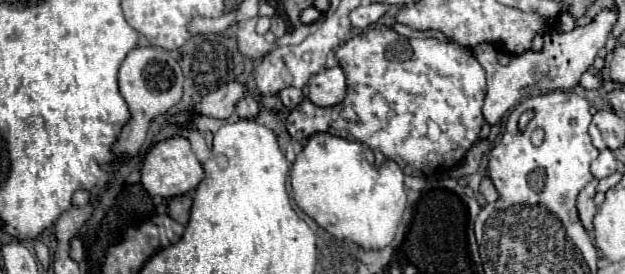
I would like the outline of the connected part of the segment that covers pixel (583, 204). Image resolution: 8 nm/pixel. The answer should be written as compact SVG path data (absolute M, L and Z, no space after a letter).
M590 180L578 194L576 198L576 208L578 208L578 216L580 216L580 222L582 226L586 228L586 232L592 236L594 228L592 228L592 220L594 220L594 214L596 214L596 206L594 206L594 194L596 194L596 186L598 186L598 180Z

